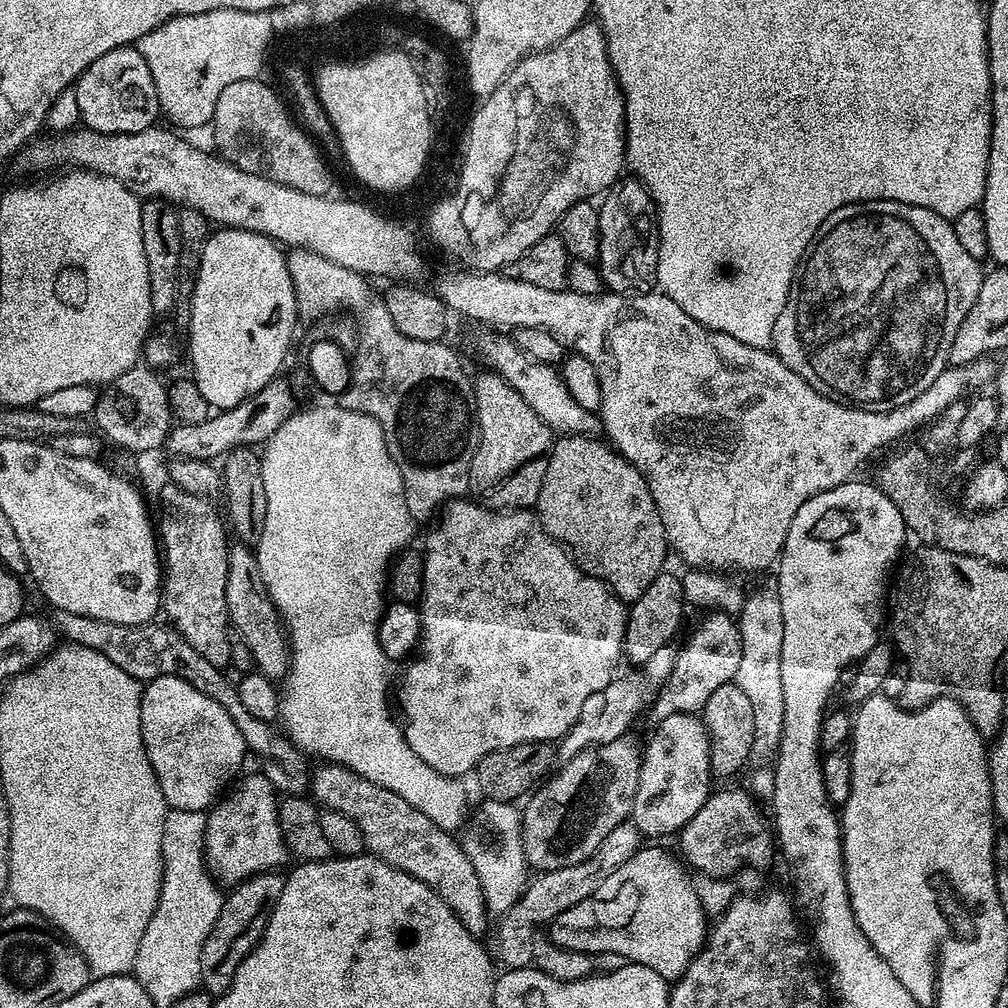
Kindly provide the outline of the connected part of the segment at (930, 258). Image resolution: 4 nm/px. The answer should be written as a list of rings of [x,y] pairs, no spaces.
[[[865,200],[862,204],[847,204],[834,210],[834,214],[830,214],[826,222],[818,226],[814,238],[808,244],[796,278],[792,281],[792,292],[788,295],[786,306],[782,306],[778,322],[774,322],[772,348],[776,357],[787,368],[794,370],[794,374],[810,382],[814,390],[832,397],[833,400],[871,412],[885,412],[898,406],[906,406],[906,402],[918,398],[918,394],[922,394],[922,390],[926,390],[926,386],[930,386],[930,382],[934,382],[934,378],[938,378],[938,374],[949,367],[948,355],[954,342],[954,334],[958,334],[962,318],[966,318],[970,306],[974,306],[974,298],[978,298],[978,290],[984,281],[985,273],[980,272],[980,267],[981,261],[966,254],[966,249],[958,243],[958,234],[954,234],[952,221],[934,214],[934,210],[893,200]]]

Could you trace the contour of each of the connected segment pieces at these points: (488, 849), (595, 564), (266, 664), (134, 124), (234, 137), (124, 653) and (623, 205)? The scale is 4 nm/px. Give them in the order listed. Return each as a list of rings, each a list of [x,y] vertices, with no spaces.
[[[485,799],[483,803],[482,818],[485,824],[494,833],[508,837],[498,841],[494,846],[478,842],[472,838],[468,844],[466,842],[466,851],[468,857],[471,858],[471,865],[474,866],[475,873],[478,875],[478,880],[482,885],[484,901],[487,904],[489,913],[494,916],[501,916],[523,896],[530,874],[524,847],[521,844],[519,835],[517,835],[520,831],[520,817],[522,814],[516,808],[517,805],[511,801],[504,803]]]
[[[564,434],[553,443],[534,512],[545,534],[554,537],[564,547],[573,564],[577,564],[586,575],[601,580],[621,602],[631,602],[642,598],[646,586],[654,582],[659,572],[665,571],[664,559],[670,556],[668,535],[647,478],[611,443],[596,439],[595,435]]]
[[[236,542],[231,545],[228,549],[228,569],[226,570],[226,606],[228,607],[228,619],[230,621],[231,627],[234,629],[235,635],[238,637],[240,635],[240,640],[242,643],[248,647],[248,652],[252,655],[252,660],[255,667],[263,674],[267,676],[268,679],[278,680],[281,679],[285,673],[288,671],[288,666],[290,663],[290,645],[288,642],[288,637],[286,635],[286,629],[281,621],[280,614],[277,612],[276,607],[274,606],[274,602],[268,597],[268,591],[266,590],[266,586],[262,582],[262,574],[260,573],[260,567],[258,566],[258,562],[256,561],[256,553],[253,551],[251,547],[247,543]]]
[[[136,46],[115,48],[102,54],[102,58],[98,58],[81,74],[74,91],[83,127],[94,132],[141,132],[153,127],[157,123],[156,115],[159,117],[162,112],[150,66],[146,66],[146,58],[142,58]]]
[[[257,78],[230,82],[230,86],[218,94],[218,106],[214,106],[210,125],[216,139],[215,151],[235,168],[265,176],[306,194],[325,195],[332,184],[332,176],[319,150],[312,145],[311,138],[307,136],[309,133],[294,119],[290,108],[288,113],[279,94],[262,81]]]
[[[57,609],[52,617],[53,628],[69,643],[82,645],[84,648],[98,650],[110,662],[122,669],[135,680],[147,682],[154,678],[176,675],[190,686],[202,690],[206,698],[214,698],[230,718],[234,718],[234,726],[238,726],[238,734],[242,734],[245,749],[260,759],[259,771],[276,787],[277,793],[290,796],[302,796],[310,788],[310,764],[305,753],[301,752],[287,735],[272,729],[269,721],[254,718],[250,710],[238,698],[235,683],[228,681],[228,672],[214,666],[212,662],[202,658],[200,654],[184,638],[180,632],[169,625],[162,626],[157,622],[146,624],[122,624],[106,622],[105,619],[90,618],[89,615],[70,614],[69,611]]]
[[[617,178],[603,193],[604,201],[598,204],[598,226],[600,245],[598,246],[598,267],[604,279],[604,288],[621,294],[647,292],[656,284],[658,266],[658,242],[660,234],[656,230],[656,203],[644,185],[635,178]]]

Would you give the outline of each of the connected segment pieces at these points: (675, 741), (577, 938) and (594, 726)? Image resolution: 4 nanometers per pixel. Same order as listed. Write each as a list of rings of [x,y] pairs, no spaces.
[[[690,712],[667,713],[668,717],[652,732],[642,748],[638,790],[630,823],[640,831],[641,837],[668,836],[680,829],[702,810],[713,791],[714,773],[710,766],[710,742],[703,719]]]
[[[641,847],[640,851],[634,854],[634,858],[622,862],[622,866],[614,870],[614,874],[602,881],[592,896],[583,898],[582,902],[578,902],[565,913],[558,914],[551,921],[550,940],[558,947],[572,952],[613,952],[616,956],[624,956],[620,958],[625,961],[650,966],[663,980],[679,980],[692,959],[704,947],[710,924],[703,906],[700,905],[693,877],[690,878],[684,873],[685,865],[677,860],[660,848]]]
[[[671,643],[664,644],[662,650],[657,650],[639,670],[628,670],[632,672],[626,673],[625,676],[623,676],[623,674],[617,675],[598,694],[590,694],[590,698],[586,698],[586,702],[582,702],[582,714],[578,714],[574,726],[562,738],[562,744],[565,744],[568,750],[579,750],[627,737],[629,735],[628,727],[635,722],[640,711],[642,711],[659,692],[661,695],[662,689],[667,685],[670,674],[674,670],[674,662],[676,661],[677,649],[672,647],[673,645]]]

